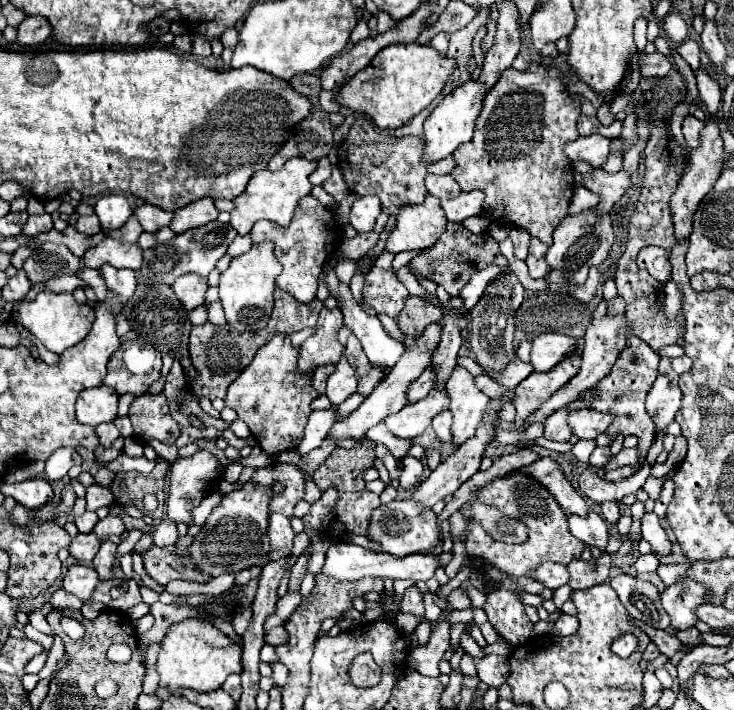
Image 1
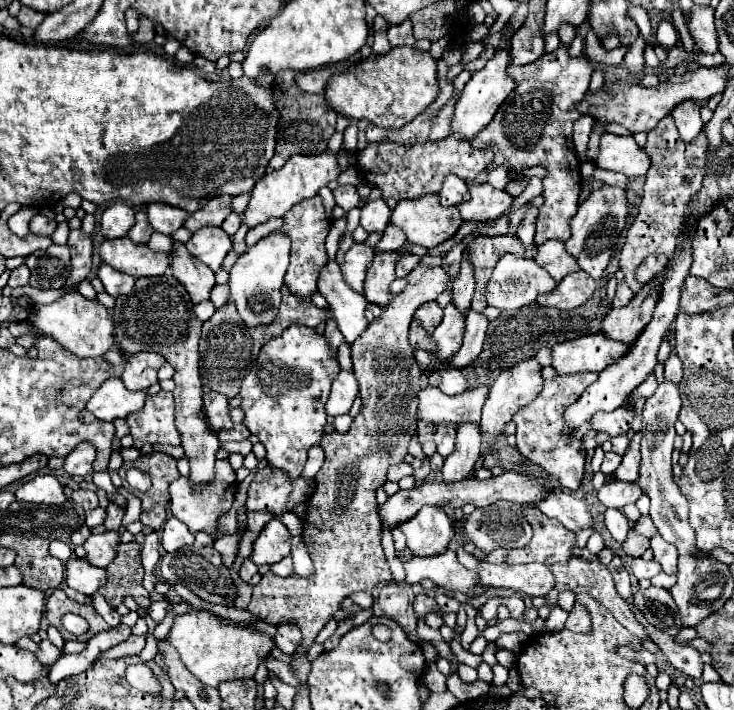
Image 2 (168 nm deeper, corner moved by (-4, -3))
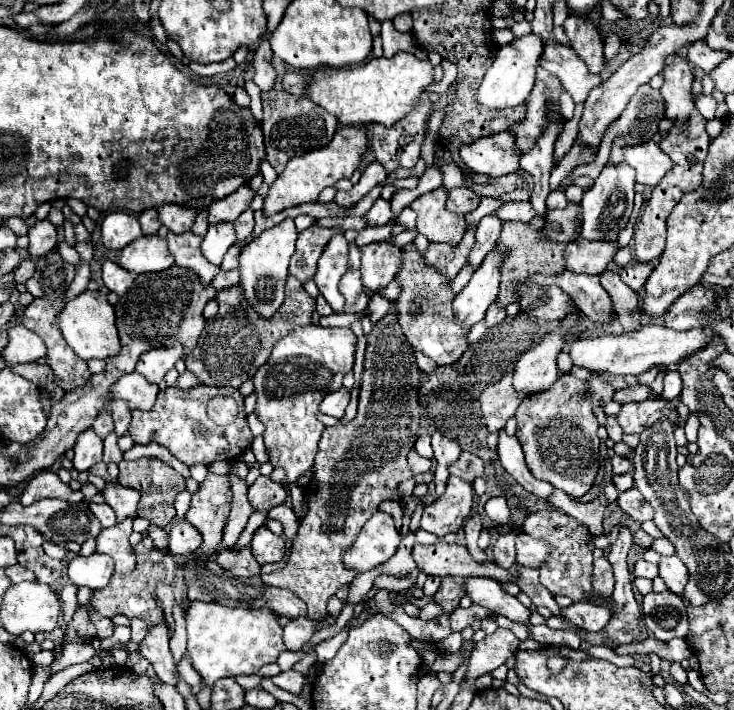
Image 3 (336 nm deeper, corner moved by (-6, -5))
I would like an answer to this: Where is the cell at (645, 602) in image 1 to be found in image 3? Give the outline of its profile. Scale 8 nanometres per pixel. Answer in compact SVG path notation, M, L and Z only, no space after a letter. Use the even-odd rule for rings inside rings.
M672 591L644 595L642 615L644 615L646 627L660 641L670 641L674 637L686 637L688 633L686 605L682 597Z

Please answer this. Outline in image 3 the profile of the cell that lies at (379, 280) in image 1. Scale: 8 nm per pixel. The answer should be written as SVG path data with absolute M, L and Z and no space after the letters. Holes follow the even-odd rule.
M388 241L370 243L362 247L362 267L360 267L362 283L376 293L394 279L394 275L400 269L400 261L402 251Z

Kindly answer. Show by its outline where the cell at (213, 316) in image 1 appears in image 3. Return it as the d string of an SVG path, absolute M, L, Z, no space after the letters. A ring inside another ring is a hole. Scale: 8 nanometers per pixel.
M232 269L232 271L220 271L216 275L216 279L212 281L212 285L216 289L224 289L224 287L232 287L238 281L240 281L240 271L238 269Z

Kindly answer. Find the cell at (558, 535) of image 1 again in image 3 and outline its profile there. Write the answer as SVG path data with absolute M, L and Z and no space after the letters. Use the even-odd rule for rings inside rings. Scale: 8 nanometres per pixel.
M526 533L516 539L516 561L526 567L540 567L540 563L548 557L548 545L544 541L532 541Z

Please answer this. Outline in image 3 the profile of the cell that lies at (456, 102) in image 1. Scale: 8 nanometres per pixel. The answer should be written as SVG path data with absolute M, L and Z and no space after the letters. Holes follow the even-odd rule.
M534 33L514 39L508 45L500 47L492 67L486 71L484 81L478 89L478 103L486 109L506 109L506 107L522 105L528 99L528 95L532 93L532 87L536 81L536 69L540 67L538 61L540 61L542 49L544 49L544 43Z

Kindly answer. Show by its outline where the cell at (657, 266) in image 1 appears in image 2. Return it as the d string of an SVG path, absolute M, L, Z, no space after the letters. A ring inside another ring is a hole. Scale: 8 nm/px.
M650 255L650 257L646 257L644 263L636 271L638 281L640 283L650 283L652 279L656 279L666 269L666 263L668 263L668 257L666 255L660 255L660 257Z

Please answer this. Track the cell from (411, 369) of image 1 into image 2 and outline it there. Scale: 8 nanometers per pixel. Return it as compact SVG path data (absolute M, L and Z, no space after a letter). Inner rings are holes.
M446 305L444 307L444 319L442 323L434 329L434 351L432 355L438 361L446 361L450 359L450 355L454 355L454 351L458 351L458 347L462 345L462 327L464 327L464 313L454 311L454 307Z

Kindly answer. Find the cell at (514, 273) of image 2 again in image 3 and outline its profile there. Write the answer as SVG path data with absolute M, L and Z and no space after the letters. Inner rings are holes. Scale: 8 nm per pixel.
M564 271L560 277L540 277L532 275L524 281L520 295L524 295L526 285L528 283L538 283L538 285L556 285L560 289L564 289L574 303L578 305L578 309L596 323L610 323L614 317L614 305L612 299L608 295L608 291L600 285L596 275L576 275L572 271Z

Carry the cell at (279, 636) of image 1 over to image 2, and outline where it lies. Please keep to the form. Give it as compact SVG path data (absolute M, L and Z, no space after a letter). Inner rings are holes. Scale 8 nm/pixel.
M278 625L278 631L274 635L276 647L282 649L284 653L288 653L288 655L292 655L296 651L300 639L302 639L302 633L294 625Z

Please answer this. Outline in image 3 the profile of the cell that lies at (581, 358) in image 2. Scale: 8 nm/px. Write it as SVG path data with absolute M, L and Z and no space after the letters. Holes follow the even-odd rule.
M642 325L636 333L624 335L602 335L596 339L580 339L570 345L570 357L576 367L584 367L588 371L612 373L612 375L640 375L650 367L662 365L668 367L672 363L684 361L696 351L702 351L710 343L710 337L704 329L688 329L688 331L672 331L668 327L658 325Z

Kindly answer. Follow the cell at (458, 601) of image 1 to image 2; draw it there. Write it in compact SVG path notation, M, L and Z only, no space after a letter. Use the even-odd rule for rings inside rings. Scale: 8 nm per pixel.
M480 563L480 585L483 587L512 587L524 591L532 597L546 595L554 589L556 577L544 563L530 563L530 565L490 565Z

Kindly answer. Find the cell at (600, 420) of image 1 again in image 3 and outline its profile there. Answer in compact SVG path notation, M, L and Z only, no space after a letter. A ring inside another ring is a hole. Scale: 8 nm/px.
M664 399L626 403L626 405L622 405L616 419L618 419L620 427L624 429L624 433L642 433L644 429L648 429L660 421L670 421L672 425L680 423L680 415L678 415L676 407Z

